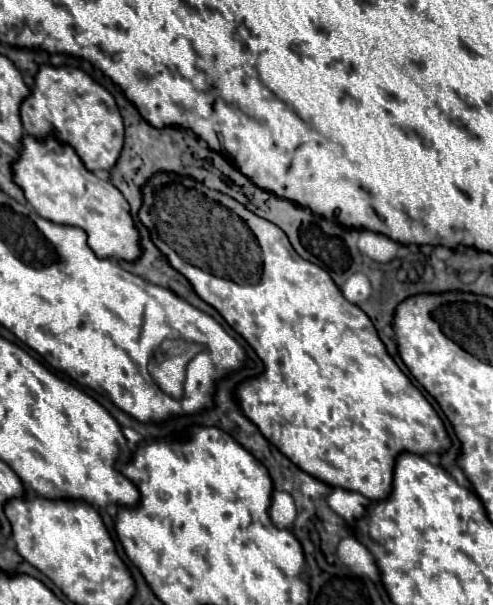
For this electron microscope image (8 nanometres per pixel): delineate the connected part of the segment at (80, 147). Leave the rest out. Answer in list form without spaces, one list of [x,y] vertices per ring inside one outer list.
[[[41,65],[35,75],[31,93],[21,103],[21,121],[23,121],[25,133],[33,137],[45,137],[51,133],[63,143],[71,145],[89,171],[95,171],[95,169],[109,171],[111,163],[115,163],[115,159],[119,157],[119,147],[123,147],[123,119],[113,95],[97,81],[93,81],[85,71],[75,67]]]

